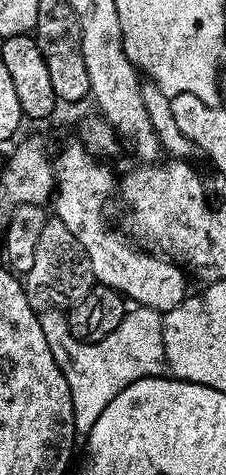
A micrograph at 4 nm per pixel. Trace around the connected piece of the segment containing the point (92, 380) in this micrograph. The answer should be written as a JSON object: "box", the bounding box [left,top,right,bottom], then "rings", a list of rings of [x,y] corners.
{"box":[41,305,167,435],"rings":[[[143,305],[131,308],[125,319],[103,341],[77,341],[70,330],[67,314],[60,309],[48,309],[41,314],[44,339],[52,350],[52,359],[64,371],[68,387],[72,391],[74,408],[74,432],[85,435],[92,431],[96,419],[100,419],[104,407],[132,383],[145,377],[160,377],[167,372],[164,355],[164,331],[162,314]]]}

